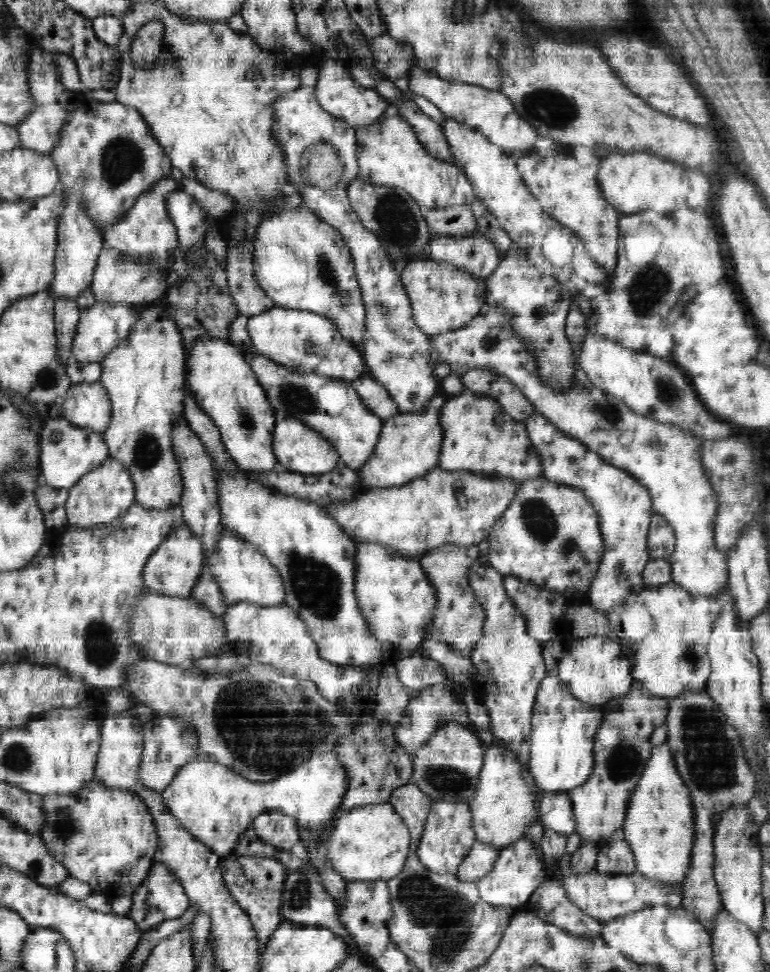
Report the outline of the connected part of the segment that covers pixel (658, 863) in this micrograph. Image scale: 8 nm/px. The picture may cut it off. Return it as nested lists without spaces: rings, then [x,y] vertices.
[[[667,743],[653,746],[651,759],[631,793],[623,830],[618,836],[630,845],[635,870],[664,884],[676,883],[683,890],[694,842],[694,816],[689,790],[678,772],[670,747]]]

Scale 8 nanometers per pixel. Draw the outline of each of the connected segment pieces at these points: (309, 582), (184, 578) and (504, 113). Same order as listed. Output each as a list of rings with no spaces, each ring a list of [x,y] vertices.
[[[215,470],[220,487],[222,524],[230,532],[256,545],[282,577],[288,605],[308,627],[311,637],[317,643],[321,657],[337,665],[362,666],[376,664],[382,656],[382,643],[372,635],[372,627],[364,619],[356,593],[357,543],[346,534],[340,525],[317,504],[295,497],[280,495],[264,488],[247,477],[223,476]]]
[[[177,524],[173,532],[170,533],[156,550],[147,559],[146,566],[143,567],[143,581],[147,590],[158,594],[170,595],[171,597],[188,598],[191,590],[203,570],[203,544],[196,538],[188,525]]]
[[[412,66],[407,73],[412,93],[433,102],[444,115],[478,129],[490,142],[500,145],[510,154],[532,152],[539,138],[538,131],[515,111],[512,101],[501,91],[487,90],[486,87],[457,79],[443,79],[418,66]]]

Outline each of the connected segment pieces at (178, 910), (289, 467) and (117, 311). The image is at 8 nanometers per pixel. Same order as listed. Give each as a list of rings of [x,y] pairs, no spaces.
[[[159,859],[154,862],[142,886],[134,892],[132,901],[131,912],[128,916],[134,920],[142,932],[154,929],[163,922],[181,918],[191,906],[182,883]]]
[[[298,420],[278,421],[273,435],[273,452],[278,460],[278,470],[302,474],[320,474],[332,471],[340,464],[334,446],[313,429]]]
[[[100,302],[92,304],[90,308],[84,308],[79,314],[79,324],[77,334],[72,342],[73,360],[81,363],[102,362],[111,350],[118,346],[123,338],[130,334],[131,326],[134,326],[135,319],[138,318],[139,307],[128,303]]]

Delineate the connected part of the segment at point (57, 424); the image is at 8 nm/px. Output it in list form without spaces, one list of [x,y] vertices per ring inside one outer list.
[[[48,419],[42,423],[42,438],[39,439],[41,483],[53,488],[70,489],[81,478],[109,458],[109,449],[102,434],[91,429],[76,427],[65,419]]]

